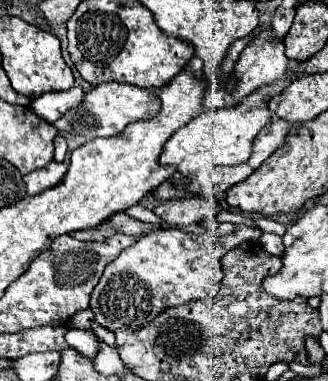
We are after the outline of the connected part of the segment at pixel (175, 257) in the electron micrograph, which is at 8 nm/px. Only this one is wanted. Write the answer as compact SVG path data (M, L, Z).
M245 225L237 227L231 235L217 237L217 241L199 241L177 229L159 229L143 235L137 243L123 249L111 265L107 265L103 277L93 289L91 311L95 313L95 321L113 333L121 327L137 331L151 323L165 307L183 305L217 293L223 279L219 263L221 257L233 247L245 241L257 241L259 237L259 229Z

